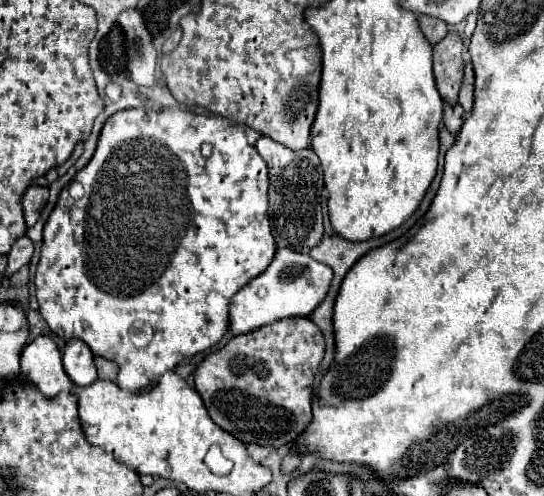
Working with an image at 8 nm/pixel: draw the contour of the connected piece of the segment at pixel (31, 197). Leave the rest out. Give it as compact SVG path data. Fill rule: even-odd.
M32 185L26 193L24 193L24 219L26 219L26 225L32 227L38 217L40 217L40 211L42 207L46 205L48 201L48 187L38 187L38 185Z

